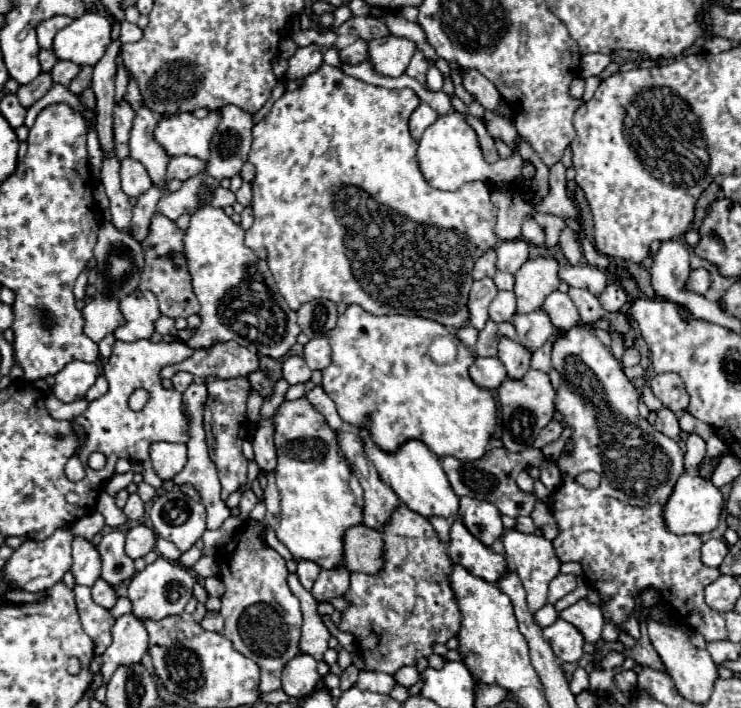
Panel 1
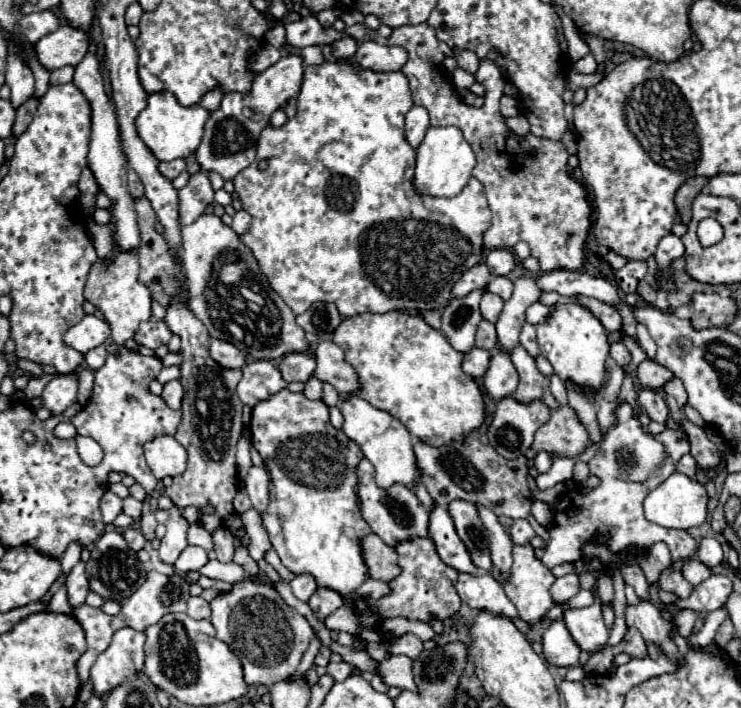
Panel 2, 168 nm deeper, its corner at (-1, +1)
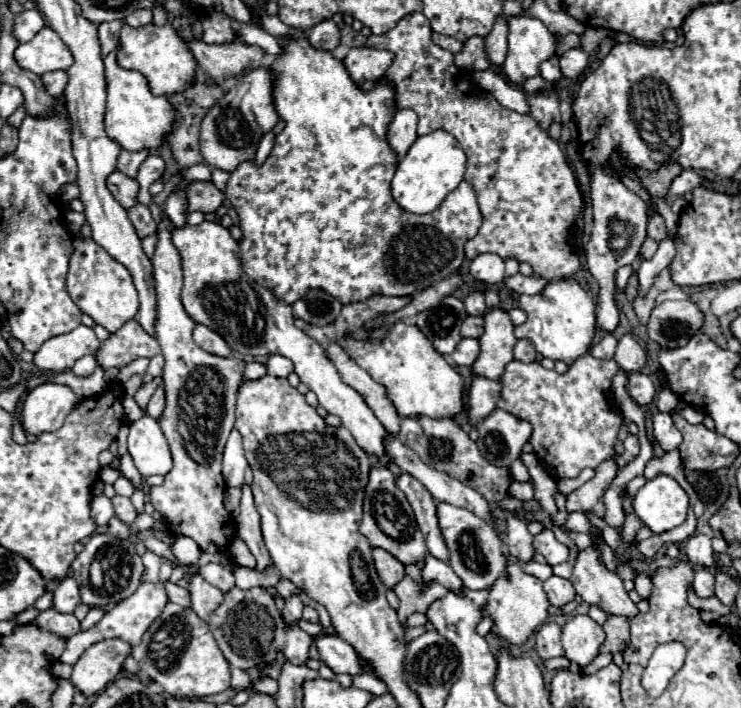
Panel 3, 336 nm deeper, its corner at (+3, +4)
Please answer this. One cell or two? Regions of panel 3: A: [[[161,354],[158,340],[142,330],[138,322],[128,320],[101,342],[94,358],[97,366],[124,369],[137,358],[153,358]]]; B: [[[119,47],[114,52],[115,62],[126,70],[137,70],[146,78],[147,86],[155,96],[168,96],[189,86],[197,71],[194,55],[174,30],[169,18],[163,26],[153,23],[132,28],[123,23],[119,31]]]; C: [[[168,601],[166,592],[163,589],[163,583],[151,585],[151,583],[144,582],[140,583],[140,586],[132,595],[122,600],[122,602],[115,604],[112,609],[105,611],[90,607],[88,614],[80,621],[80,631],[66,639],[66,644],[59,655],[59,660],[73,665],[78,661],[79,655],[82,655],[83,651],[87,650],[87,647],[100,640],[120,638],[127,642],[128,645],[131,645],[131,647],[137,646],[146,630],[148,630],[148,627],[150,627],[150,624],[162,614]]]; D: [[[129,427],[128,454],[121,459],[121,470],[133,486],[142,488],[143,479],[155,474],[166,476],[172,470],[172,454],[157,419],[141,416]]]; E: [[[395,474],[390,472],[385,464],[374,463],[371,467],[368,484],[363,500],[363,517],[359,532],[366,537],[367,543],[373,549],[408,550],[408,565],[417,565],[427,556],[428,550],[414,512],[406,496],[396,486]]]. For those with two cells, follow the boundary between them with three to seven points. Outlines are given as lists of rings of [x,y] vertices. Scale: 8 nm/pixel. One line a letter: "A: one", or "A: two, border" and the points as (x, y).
A: one
B: one
C: two, border (105, 611), (95, 624), (90, 628), (80, 631)
D: two, border (128, 454), (133, 462), (133, 466), (143, 478)
E: one

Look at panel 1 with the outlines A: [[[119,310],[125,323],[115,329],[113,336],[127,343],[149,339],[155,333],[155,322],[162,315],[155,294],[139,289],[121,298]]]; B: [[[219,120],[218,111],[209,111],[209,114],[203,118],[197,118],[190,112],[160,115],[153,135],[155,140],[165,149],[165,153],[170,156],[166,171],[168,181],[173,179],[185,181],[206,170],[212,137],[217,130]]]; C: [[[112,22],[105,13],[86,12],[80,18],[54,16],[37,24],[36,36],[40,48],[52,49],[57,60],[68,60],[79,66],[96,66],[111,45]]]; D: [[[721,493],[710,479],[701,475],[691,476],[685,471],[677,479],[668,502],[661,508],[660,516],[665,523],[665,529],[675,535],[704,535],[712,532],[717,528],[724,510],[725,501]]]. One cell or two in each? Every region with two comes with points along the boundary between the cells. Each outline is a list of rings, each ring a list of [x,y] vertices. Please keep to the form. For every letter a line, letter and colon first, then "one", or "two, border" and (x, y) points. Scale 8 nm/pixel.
A: one
B: two, border (170, 157), (185, 154), (199, 157), (205, 161)
C: two, border (73, 21), (65, 25), (52, 38), (52, 48)
D: one

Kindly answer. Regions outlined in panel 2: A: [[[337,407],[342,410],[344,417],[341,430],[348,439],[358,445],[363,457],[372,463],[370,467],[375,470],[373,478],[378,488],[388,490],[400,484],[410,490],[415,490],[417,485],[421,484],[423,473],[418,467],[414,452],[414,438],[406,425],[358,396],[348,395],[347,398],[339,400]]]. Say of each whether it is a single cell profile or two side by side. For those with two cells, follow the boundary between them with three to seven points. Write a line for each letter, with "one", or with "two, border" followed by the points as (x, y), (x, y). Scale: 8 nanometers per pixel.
A: one

